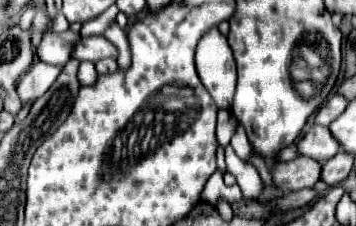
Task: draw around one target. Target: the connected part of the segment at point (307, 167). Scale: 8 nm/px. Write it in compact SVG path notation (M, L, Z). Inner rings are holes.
M300 156L292 162L278 162L272 166L272 182L282 194L296 192L302 188L312 188L318 182L320 164L316 160L308 160Z

